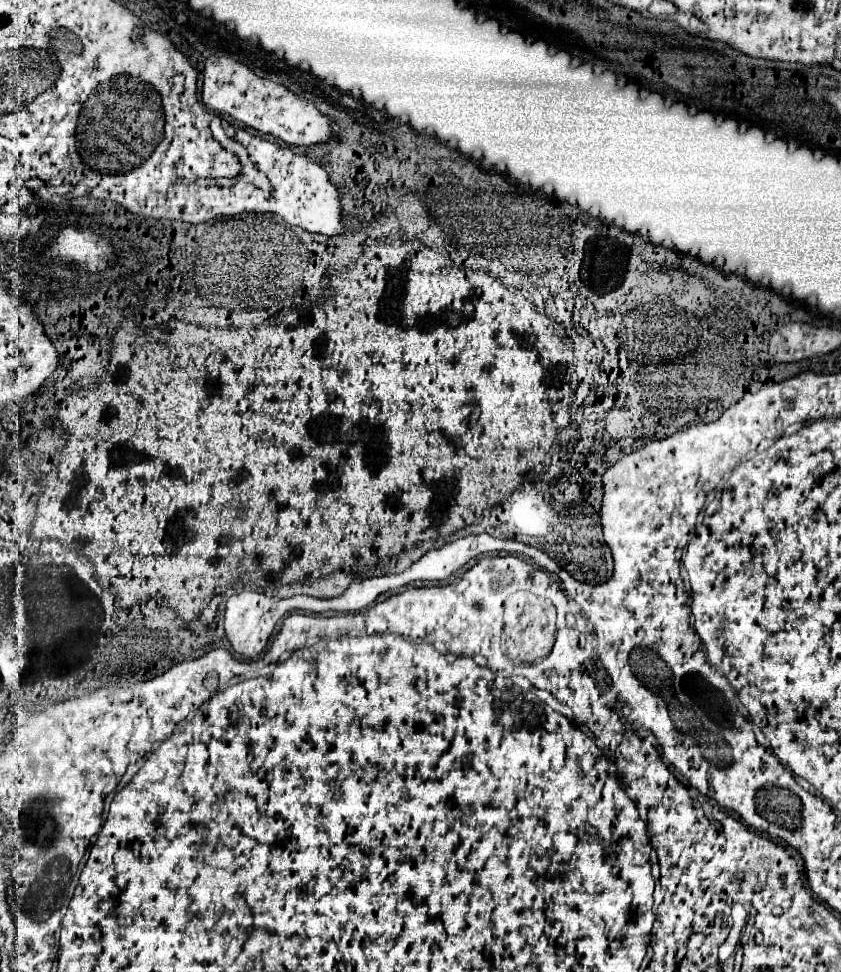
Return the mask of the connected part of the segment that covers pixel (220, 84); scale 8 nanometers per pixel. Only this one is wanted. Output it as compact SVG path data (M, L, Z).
M210 57L204 67L202 101L208 109L230 115L234 121L252 127L260 133L274 135L290 145L312 145L326 141L340 129L322 115L312 103L294 95L284 85L276 85L268 79L260 79L246 65L240 65L228 57Z

